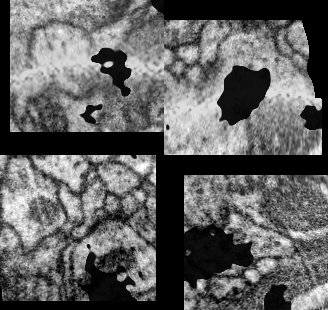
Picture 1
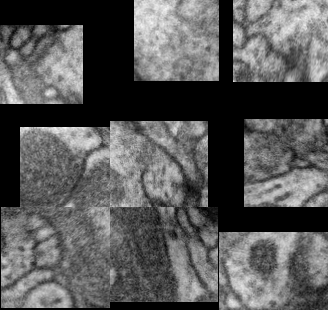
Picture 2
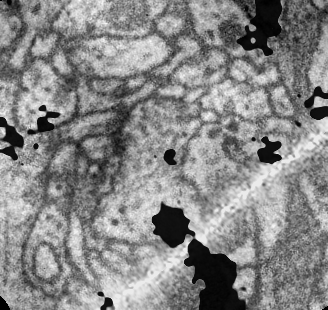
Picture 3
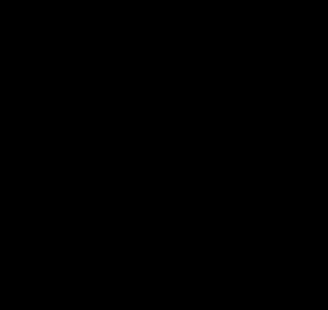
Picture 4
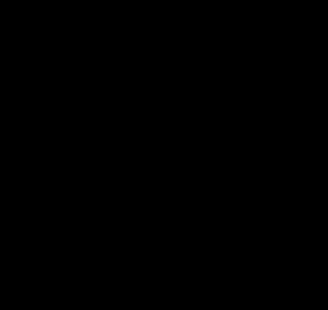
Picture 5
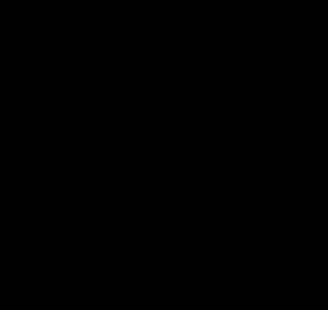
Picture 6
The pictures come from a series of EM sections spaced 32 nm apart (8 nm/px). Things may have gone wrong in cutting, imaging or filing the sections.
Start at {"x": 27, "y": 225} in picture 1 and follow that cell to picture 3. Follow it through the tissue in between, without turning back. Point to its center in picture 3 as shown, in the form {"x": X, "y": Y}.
{"x": 119, "y": 1}

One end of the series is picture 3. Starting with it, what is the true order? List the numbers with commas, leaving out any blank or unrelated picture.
3, 2, 1

